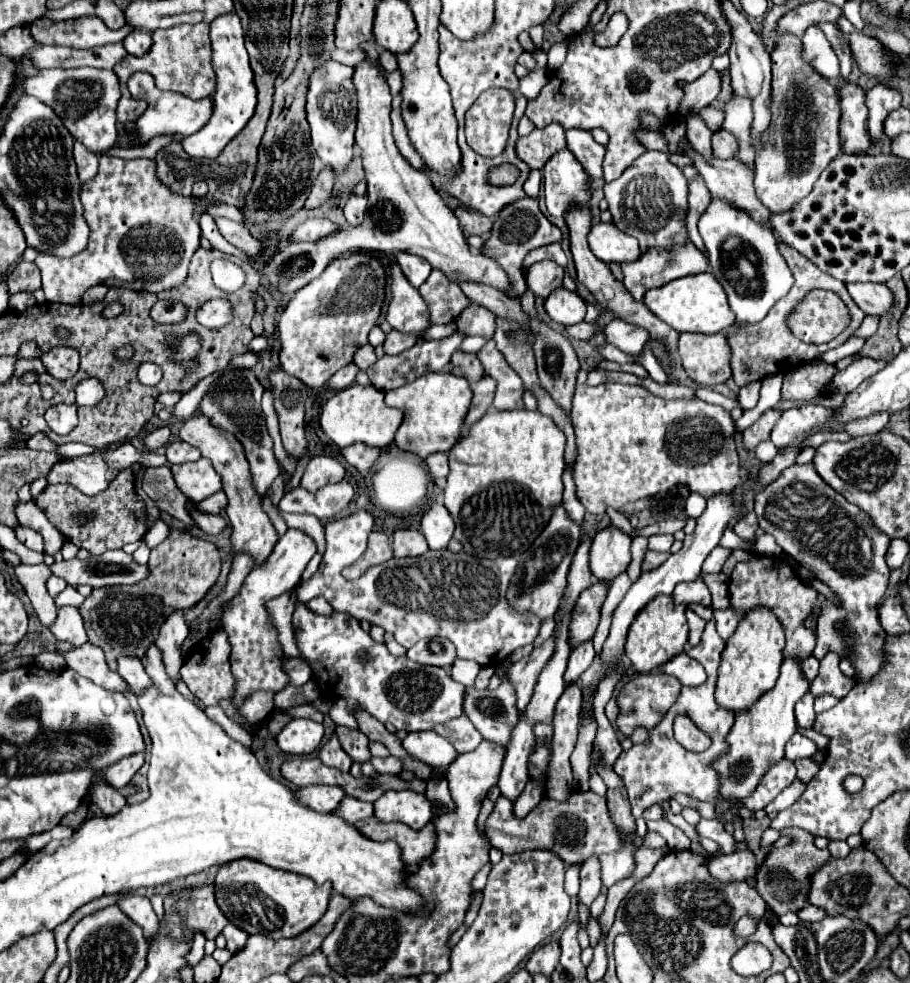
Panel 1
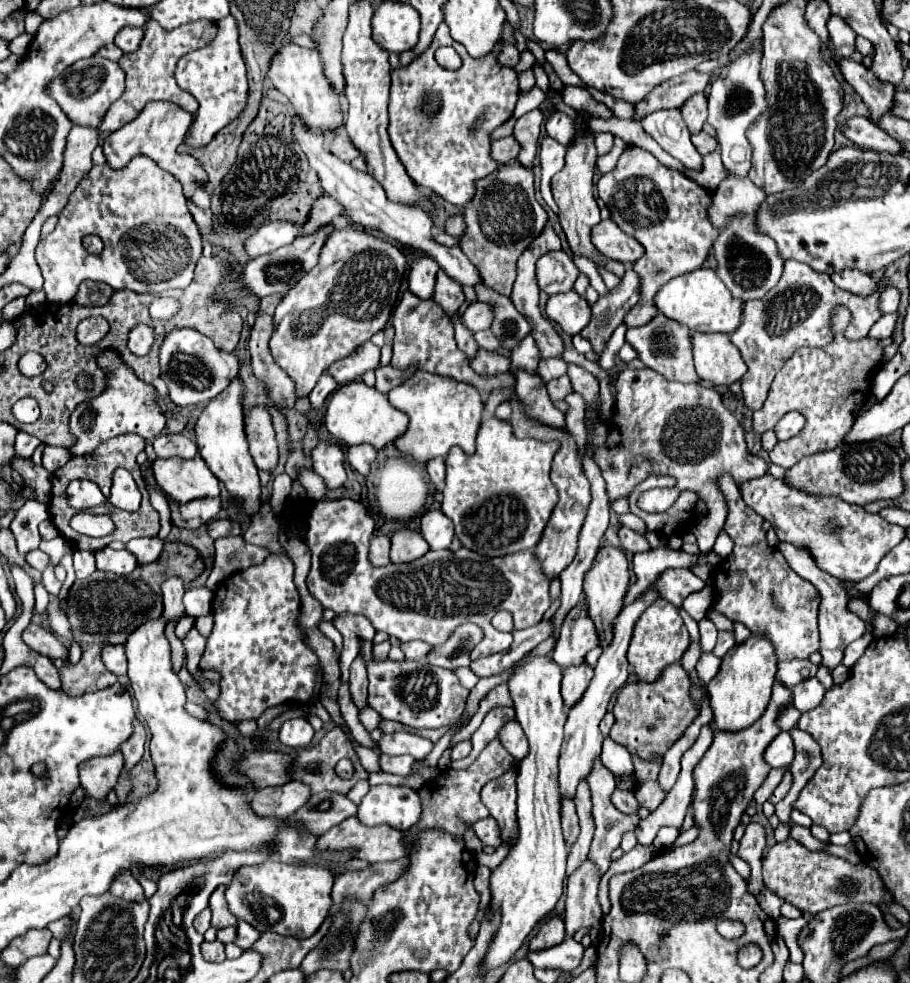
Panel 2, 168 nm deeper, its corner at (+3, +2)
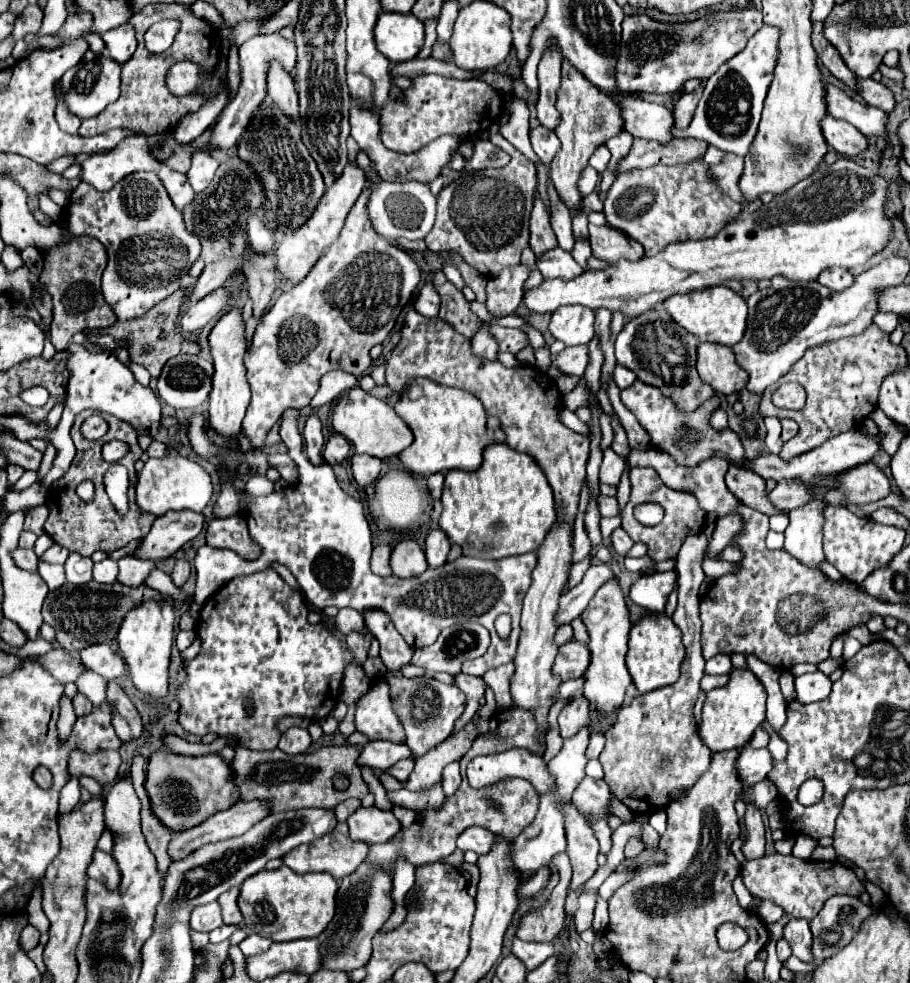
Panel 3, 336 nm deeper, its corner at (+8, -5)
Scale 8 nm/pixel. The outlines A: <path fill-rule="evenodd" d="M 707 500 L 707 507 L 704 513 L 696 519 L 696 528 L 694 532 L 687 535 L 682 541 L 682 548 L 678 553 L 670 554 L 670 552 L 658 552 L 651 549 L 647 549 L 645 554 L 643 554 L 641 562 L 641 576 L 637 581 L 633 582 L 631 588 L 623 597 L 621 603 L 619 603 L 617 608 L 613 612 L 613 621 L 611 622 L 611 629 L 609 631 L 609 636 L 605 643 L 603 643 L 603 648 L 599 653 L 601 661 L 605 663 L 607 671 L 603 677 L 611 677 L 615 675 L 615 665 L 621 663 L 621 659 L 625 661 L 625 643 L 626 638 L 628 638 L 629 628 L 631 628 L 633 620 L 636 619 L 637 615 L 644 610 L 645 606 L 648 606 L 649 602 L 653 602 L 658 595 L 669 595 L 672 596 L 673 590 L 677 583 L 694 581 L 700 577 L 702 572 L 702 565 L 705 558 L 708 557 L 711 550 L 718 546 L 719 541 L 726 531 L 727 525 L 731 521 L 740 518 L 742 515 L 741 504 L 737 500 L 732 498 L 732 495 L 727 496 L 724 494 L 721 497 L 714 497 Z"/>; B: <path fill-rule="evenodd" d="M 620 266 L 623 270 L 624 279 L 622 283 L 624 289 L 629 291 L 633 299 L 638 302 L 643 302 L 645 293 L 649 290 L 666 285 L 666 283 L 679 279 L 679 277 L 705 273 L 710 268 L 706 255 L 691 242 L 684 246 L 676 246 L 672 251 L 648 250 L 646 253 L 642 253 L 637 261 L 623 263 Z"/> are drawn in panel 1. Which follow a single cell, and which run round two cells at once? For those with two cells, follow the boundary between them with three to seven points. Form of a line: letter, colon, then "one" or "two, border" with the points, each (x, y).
A: two, border (669, 553), (668, 557), (660, 564), (642, 572)
B: one

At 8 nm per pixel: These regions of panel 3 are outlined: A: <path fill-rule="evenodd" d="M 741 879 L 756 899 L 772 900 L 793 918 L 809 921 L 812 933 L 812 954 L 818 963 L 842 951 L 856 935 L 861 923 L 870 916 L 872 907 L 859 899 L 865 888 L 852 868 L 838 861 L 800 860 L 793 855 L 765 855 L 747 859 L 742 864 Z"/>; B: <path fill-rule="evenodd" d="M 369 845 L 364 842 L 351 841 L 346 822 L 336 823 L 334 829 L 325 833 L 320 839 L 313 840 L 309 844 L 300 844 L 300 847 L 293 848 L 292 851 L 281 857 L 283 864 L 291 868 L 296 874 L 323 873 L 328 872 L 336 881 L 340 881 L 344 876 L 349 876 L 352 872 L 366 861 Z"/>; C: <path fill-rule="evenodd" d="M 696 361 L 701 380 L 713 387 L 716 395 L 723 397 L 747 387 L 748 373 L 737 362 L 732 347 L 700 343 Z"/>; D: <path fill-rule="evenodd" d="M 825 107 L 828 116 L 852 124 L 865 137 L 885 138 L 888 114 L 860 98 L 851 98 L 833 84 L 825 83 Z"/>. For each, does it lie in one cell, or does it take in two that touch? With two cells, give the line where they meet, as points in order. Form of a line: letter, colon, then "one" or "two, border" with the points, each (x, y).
A: two, border (858, 897), (850, 894), (833, 895), (821, 906), (810, 921)
B: one
C: one
D: one

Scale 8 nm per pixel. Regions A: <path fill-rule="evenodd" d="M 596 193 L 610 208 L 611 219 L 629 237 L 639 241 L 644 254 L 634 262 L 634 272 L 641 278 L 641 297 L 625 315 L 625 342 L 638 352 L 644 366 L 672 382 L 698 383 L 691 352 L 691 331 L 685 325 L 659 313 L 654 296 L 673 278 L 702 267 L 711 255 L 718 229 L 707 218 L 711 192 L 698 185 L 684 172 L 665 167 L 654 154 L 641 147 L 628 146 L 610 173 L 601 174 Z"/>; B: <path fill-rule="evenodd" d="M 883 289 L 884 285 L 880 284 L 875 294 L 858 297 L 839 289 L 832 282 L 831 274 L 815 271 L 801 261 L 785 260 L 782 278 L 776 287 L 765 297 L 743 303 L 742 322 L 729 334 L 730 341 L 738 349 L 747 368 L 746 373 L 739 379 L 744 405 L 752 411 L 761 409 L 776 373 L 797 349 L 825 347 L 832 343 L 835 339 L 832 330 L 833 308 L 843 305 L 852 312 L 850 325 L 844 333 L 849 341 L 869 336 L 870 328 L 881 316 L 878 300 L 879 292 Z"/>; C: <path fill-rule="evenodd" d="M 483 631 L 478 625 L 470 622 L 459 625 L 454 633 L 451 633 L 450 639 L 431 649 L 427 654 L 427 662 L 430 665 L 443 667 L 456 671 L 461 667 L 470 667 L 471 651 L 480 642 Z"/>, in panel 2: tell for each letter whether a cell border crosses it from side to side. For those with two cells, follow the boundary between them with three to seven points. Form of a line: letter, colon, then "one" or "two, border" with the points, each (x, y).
A: two, border (659, 313), (648, 322), (627, 329)
B: one
C: one

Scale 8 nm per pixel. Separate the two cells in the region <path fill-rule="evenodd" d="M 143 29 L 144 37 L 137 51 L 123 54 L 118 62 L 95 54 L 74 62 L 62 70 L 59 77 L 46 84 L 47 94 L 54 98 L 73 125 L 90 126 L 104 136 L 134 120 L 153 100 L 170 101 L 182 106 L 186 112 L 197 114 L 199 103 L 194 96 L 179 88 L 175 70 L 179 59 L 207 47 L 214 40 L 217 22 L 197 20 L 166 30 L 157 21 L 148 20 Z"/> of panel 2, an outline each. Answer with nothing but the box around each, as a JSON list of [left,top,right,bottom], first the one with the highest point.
[[97,20,218,136],[45,54,125,129]]

